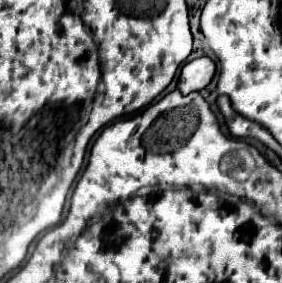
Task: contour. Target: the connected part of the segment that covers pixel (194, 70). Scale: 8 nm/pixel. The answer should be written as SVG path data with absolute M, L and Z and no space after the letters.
M210 57L188 61L180 71L178 89L182 91L182 95L188 95L192 91L202 91L212 81L214 73L216 73L216 65Z

